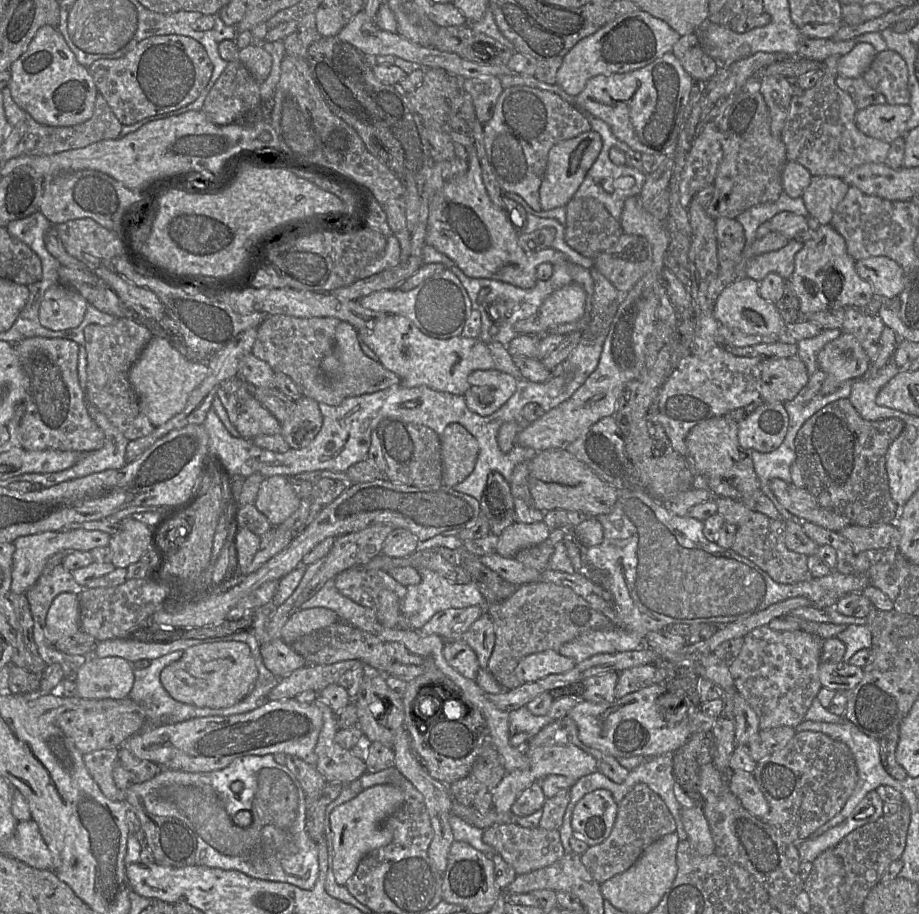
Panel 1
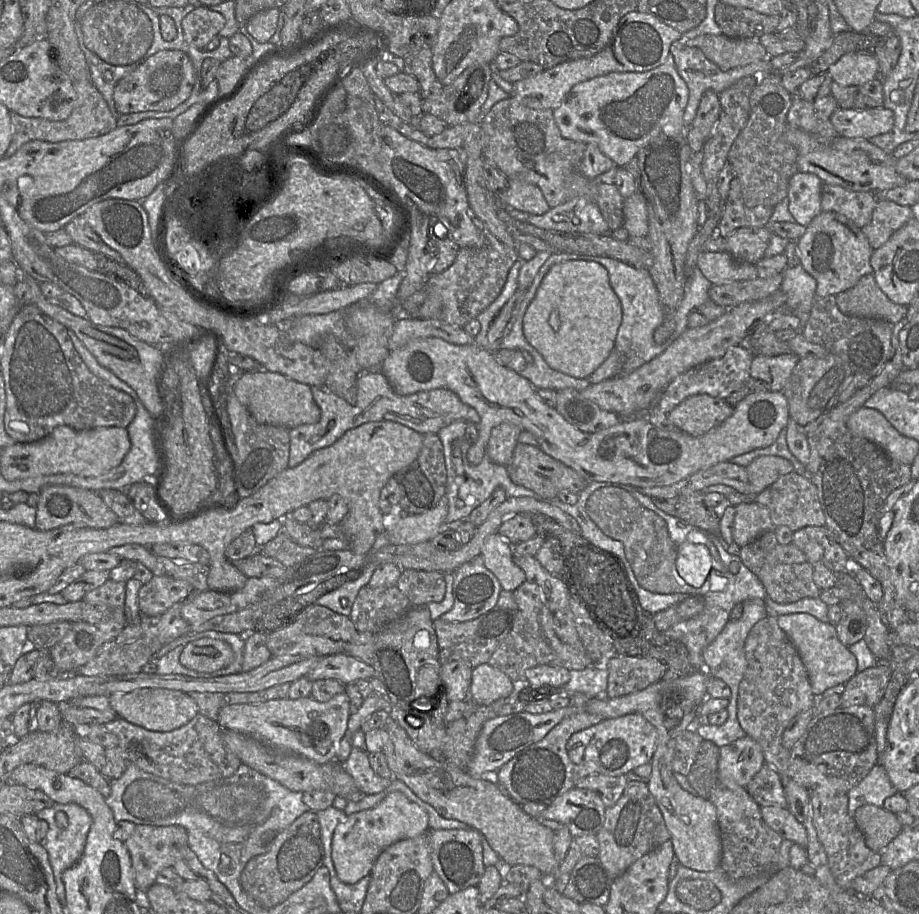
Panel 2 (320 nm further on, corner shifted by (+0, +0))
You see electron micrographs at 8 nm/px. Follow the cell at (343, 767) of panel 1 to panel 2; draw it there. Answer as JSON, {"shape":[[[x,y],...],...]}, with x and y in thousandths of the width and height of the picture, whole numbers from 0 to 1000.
{"shape":[[[384,817],[372,838],[397,870],[413,868],[424,858],[425,852],[416,851],[406,844],[400,832],[400,823],[395,819]]]}

